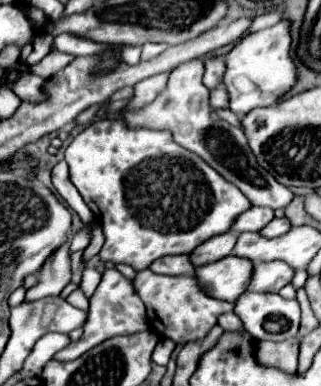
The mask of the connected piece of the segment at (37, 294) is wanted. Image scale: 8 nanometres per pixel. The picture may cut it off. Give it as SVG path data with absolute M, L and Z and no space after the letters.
M64 244L62 250L56 250L56 254L48 258L44 270L40 270L40 284L26 292L26 300L34 302L46 296L58 296L68 282L70 282L70 252L68 244Z

